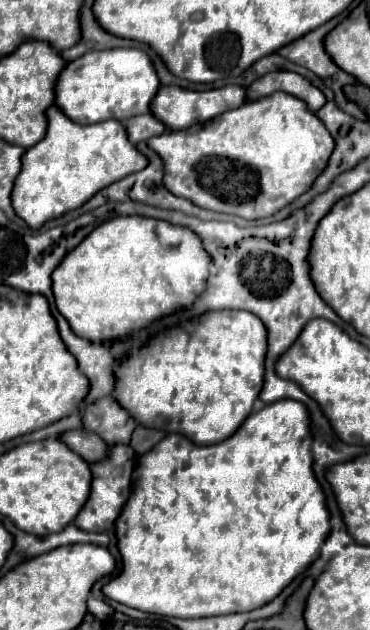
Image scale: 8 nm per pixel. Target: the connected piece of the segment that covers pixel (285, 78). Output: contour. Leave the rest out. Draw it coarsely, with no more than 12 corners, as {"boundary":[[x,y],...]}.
{"boundary":[[269,72],[245,92],[249,100],[277,90],[317,112],[325,96],[295,72]]}

